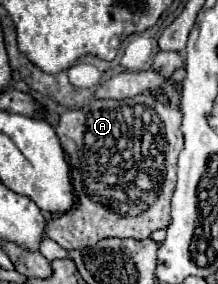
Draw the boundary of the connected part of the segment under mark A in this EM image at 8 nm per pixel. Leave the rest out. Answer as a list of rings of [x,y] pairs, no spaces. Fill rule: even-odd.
[[[138,94],[124,100],[92,100],[80,110],[66,110],[60,116],[56,134],[62,140],[66,154],[70,156],[72,184],[78,196],[78,204],[46,226],[46,236],[56,240],[66,250],[80,250],[96,244],[102,238],[148,238],[154,230],[166,228],[172,220],[170,198],[176,188],[176,160],[182,150],[180,132],[182,112],[178,106],[160,104],[150,94]],[[140,114],[152,114],[156,122],[140,126]]]

